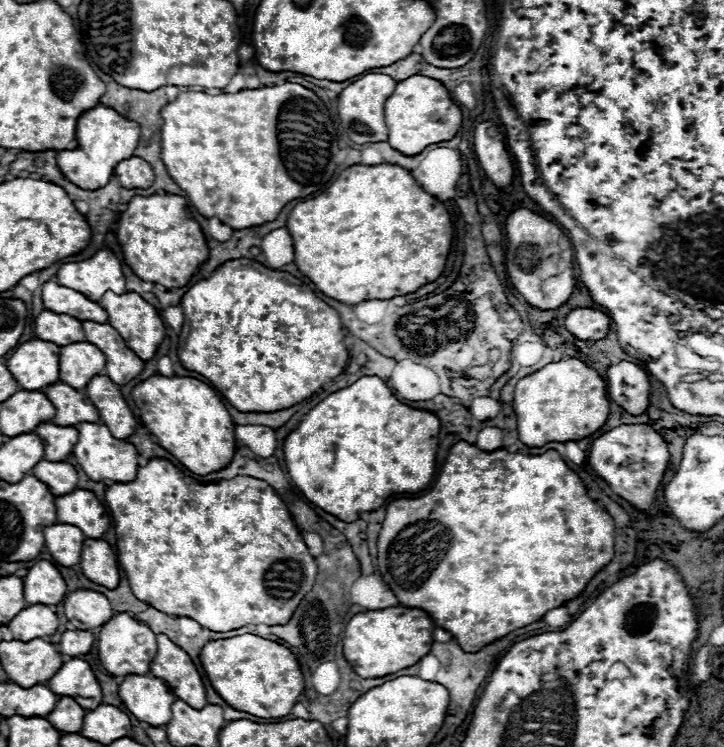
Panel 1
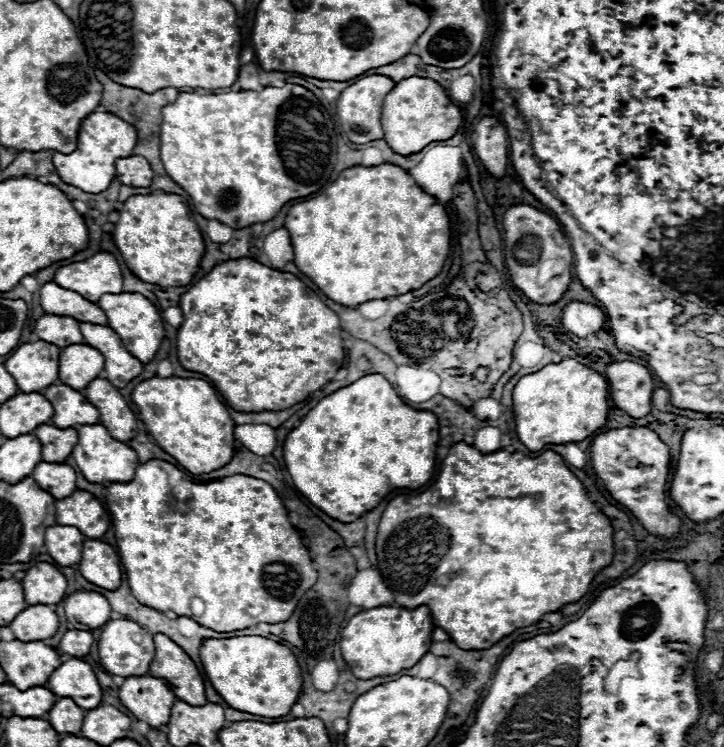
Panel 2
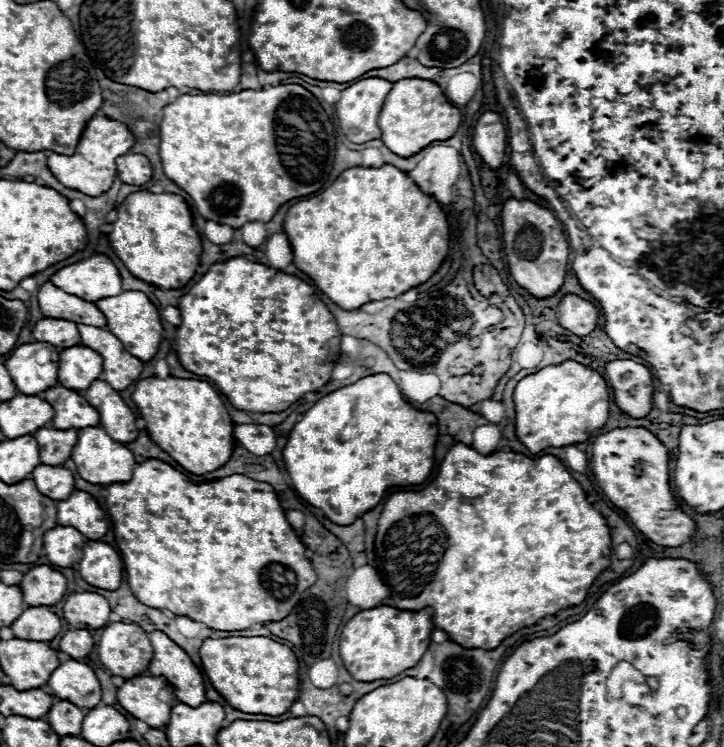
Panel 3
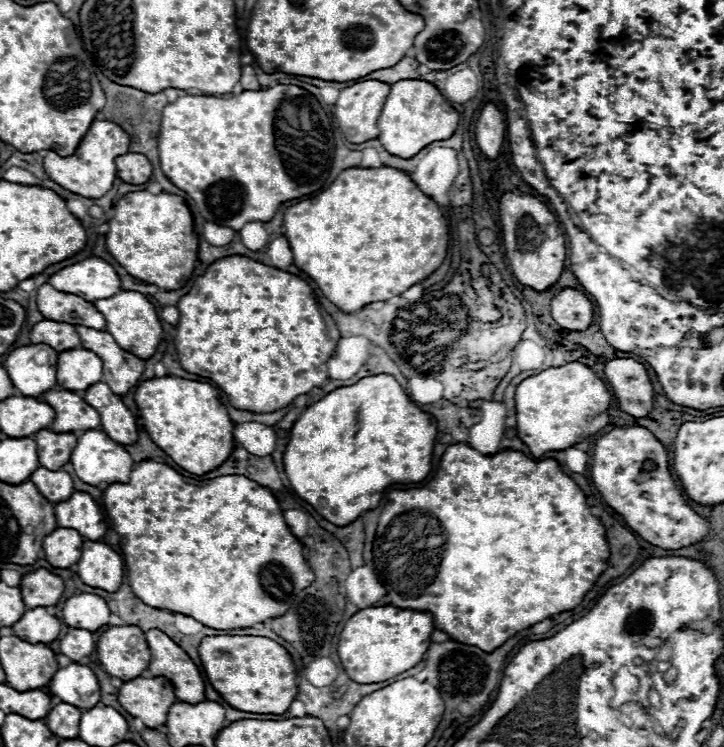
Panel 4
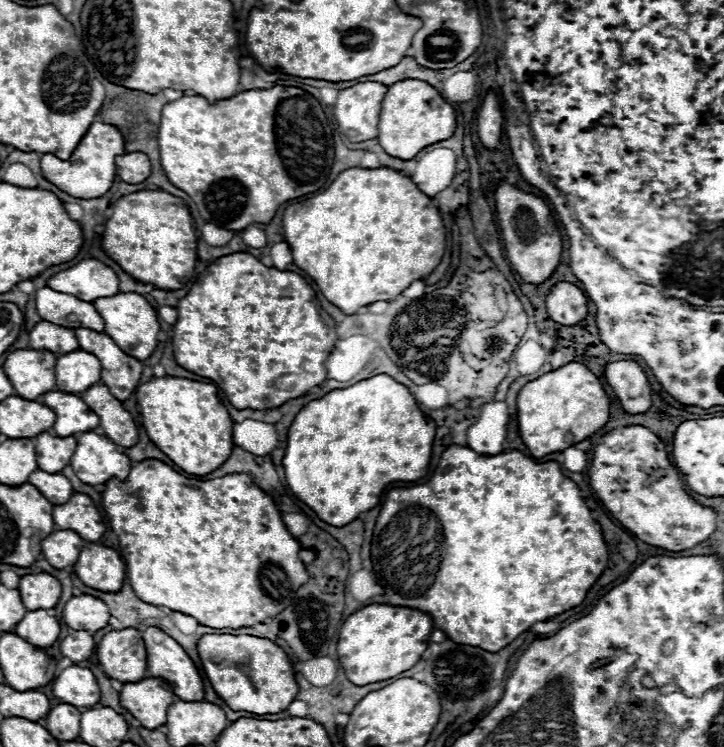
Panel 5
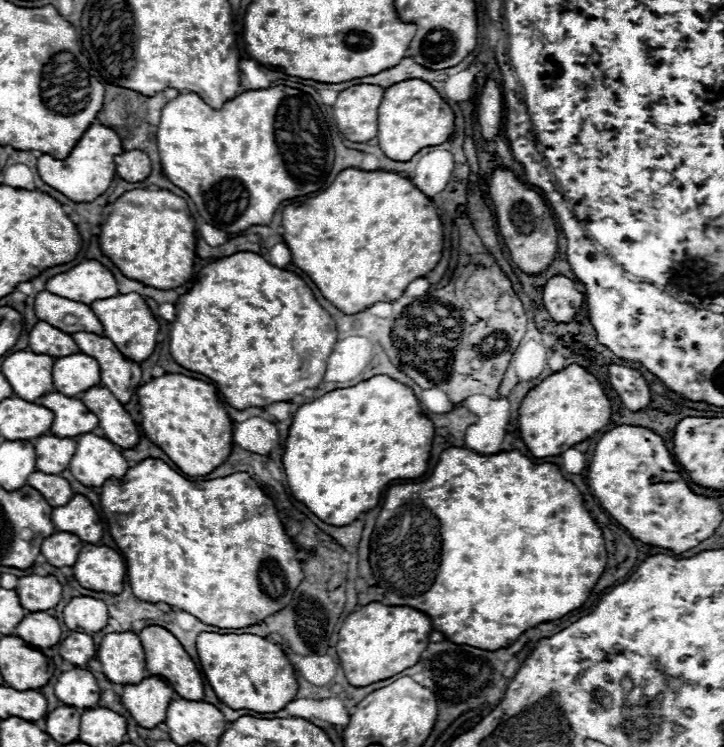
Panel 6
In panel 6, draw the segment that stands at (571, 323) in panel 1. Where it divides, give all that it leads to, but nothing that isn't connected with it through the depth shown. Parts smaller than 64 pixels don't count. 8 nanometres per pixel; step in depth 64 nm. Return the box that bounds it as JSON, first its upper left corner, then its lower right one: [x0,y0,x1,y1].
[544,276,584,322]

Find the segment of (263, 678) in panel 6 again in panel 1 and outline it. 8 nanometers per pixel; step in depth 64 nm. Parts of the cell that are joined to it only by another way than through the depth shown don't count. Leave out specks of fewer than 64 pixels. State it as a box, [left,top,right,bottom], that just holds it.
[200,634,304,718]

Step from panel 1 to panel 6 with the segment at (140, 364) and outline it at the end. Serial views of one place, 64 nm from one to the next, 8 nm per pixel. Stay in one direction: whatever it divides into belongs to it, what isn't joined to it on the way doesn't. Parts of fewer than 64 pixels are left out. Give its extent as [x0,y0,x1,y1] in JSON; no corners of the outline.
[74,332,142,404]

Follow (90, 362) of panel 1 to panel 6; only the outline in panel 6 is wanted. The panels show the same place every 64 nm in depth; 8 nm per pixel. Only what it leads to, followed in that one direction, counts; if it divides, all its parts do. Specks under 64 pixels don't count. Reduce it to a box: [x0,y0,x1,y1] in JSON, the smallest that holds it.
[54,352,100,396]

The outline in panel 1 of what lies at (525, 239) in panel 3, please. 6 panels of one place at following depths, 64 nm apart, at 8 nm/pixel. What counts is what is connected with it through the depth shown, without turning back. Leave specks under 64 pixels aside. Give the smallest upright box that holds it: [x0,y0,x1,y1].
[506,208,574,310]

